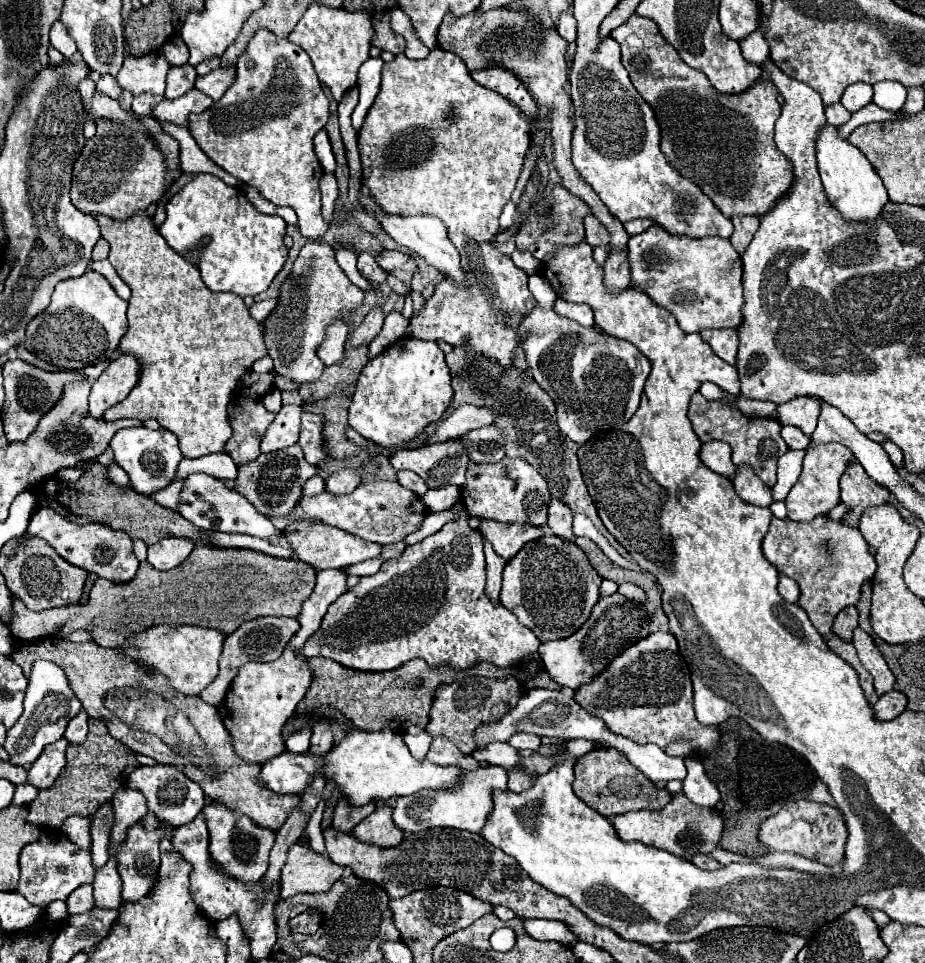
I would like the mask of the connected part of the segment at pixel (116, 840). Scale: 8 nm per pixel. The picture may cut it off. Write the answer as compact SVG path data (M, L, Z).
M120 788L116 796L112 798L114 806L114 824L112 824L112 834L110 834L110 844L114 848L120 848L124 842L124 836L128 834L128 828L136 824L146 812L146 798L132 788Z

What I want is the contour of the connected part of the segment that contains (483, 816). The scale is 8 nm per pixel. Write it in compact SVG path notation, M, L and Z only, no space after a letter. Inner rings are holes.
M480 766L474 772L462 772L460 780L462 786L450 790L424 790L416 792L416 796L398 798L394 806L394 824L406 832L420 832L424 828L460 828L480 834L488 822L488 812L492 812L492 792L508 790L508 772L500 766Z

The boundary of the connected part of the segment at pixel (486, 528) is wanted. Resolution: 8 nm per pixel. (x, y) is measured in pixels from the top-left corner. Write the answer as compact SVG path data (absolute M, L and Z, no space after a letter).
M484 520L478 530L506 560L514 558L526 542L542 536L542 528L532 528L532 524L500 524L498 520Z

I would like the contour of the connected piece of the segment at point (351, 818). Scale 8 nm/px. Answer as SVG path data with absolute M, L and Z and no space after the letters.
M342 796L340 802L338 802L338 806L334 808L332 826L338 828L338 830L344 830L344 832L352 832L358 822L362 822L368 814L374 812L374 808L376 808L376 802L364 804L364 808L352 808L348 804L348 800L344 800L344 796Z

